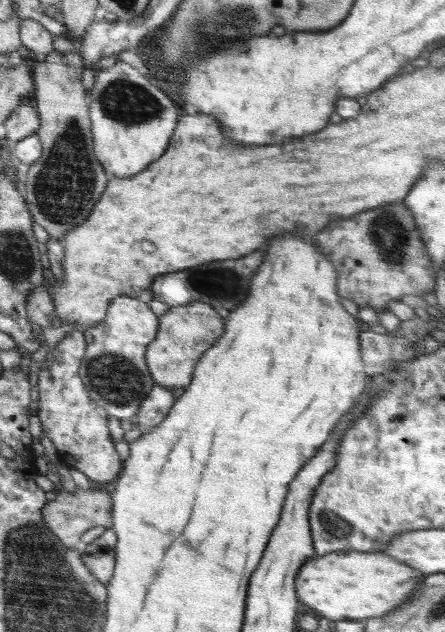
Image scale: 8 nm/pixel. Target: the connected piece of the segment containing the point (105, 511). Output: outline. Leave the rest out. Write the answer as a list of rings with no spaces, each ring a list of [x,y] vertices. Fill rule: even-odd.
[[[93,483],[89,490],[77,487],[74,492],[69,492],[58,488],[57,496],[53,501],[42,508],[42,515],[46,525],[50,527],[52,533],[70,549],[76,548],[77,540],[81,534],[89,528],[112,528],[111,526],[111,497],[110,492],[101,484]]]

